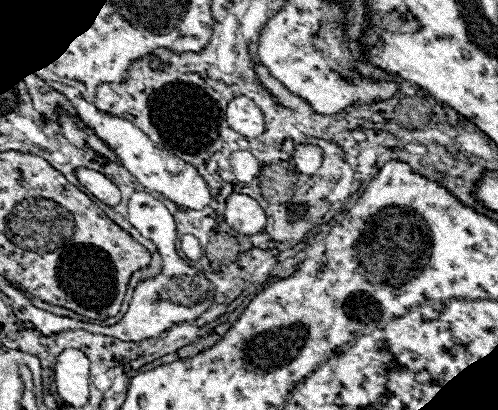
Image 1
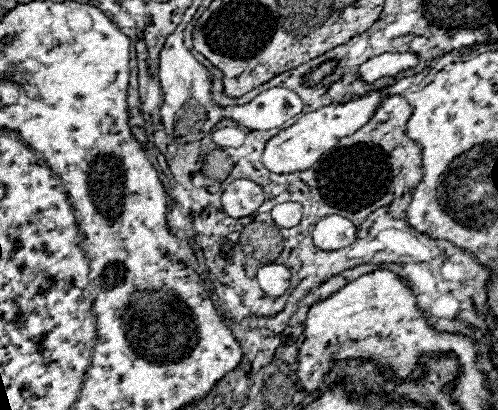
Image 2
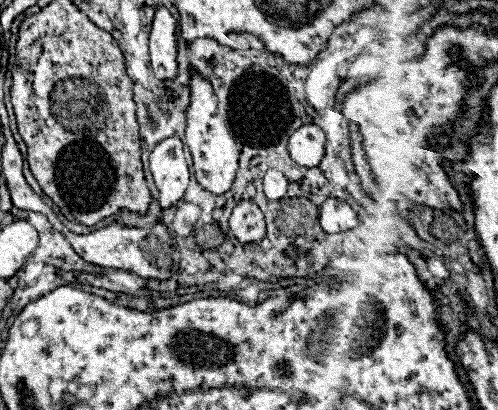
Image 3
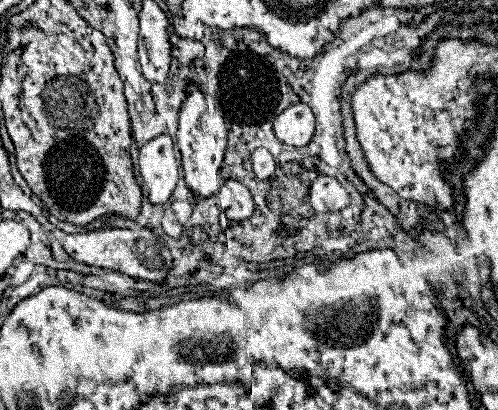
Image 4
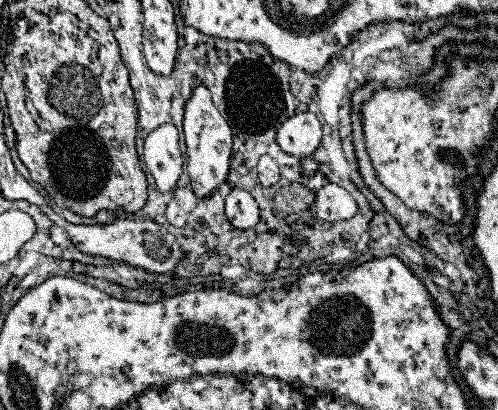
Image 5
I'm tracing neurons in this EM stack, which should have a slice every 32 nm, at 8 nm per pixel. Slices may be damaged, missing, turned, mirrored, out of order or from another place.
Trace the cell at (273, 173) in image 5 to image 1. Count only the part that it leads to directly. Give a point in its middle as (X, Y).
(245, 167)

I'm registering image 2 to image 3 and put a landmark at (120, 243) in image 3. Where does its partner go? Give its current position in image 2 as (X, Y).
(186, 82)

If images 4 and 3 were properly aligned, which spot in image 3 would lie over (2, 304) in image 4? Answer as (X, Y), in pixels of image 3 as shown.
(13, 306)

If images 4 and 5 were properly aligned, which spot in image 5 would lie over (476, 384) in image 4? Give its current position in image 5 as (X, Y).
(472, 395)

